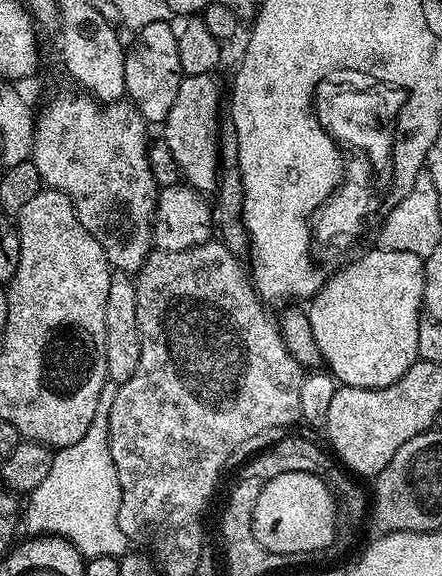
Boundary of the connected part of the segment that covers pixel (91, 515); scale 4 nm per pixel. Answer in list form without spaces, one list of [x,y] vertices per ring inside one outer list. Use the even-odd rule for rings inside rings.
[[[107,378],[100,391],[100,399],[96,403],[96,415],[92,415],[92,427],[88,427],[85,435],[72,443],[67,449],[59,449],[54,453],[52,467],[44,483],[28,494],[30,506],[24,509],[24,529],[34,533],[30,535],[49,535],[63,537],[83,558],[116,557],[121,558],[128,552],[128,542],[124,531],[120,531],[118,512],[120,511],[120,479],[116,475],[116,467],[112,463],[112,451],[108,439],[108,415],[112,411],[112,402],[116,400],[117,383]]]

